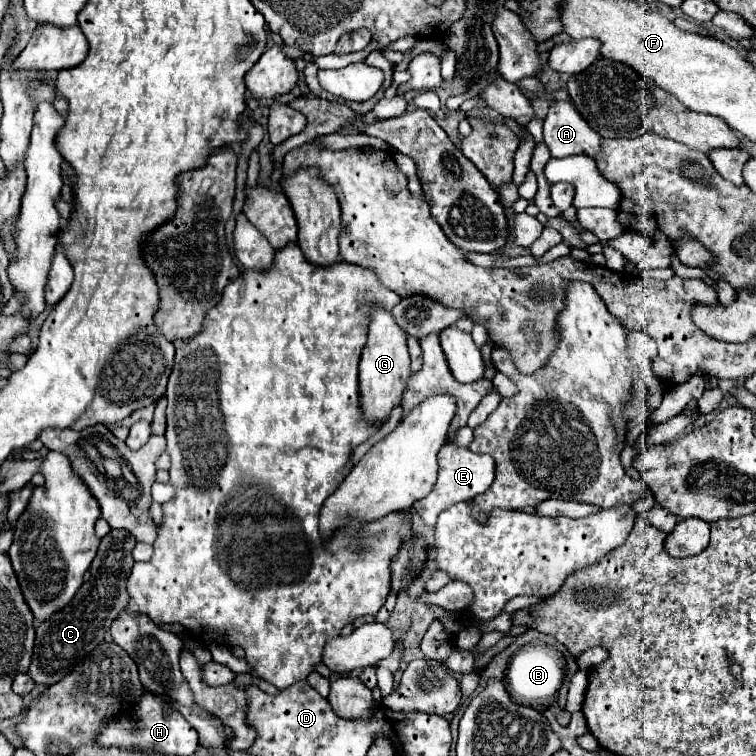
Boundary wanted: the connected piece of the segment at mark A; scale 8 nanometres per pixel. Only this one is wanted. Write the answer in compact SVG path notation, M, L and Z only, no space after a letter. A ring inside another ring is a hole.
M571 101L551 103L543 121L543 137L552 157L587 155L597 159L601 153L601 135L579 117Z

